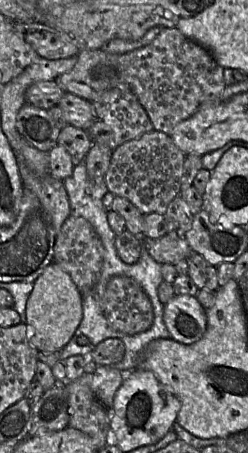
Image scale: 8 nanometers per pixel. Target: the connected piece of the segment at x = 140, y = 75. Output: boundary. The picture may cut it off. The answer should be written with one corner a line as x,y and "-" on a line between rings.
165,27
148,45
126,53
109,53
102,48
80,50
72,70
54,80
65,93
90,102
110,88
127,85
144,107
154,130
170,135
177,124
204,103
220,100
226,87
223,70
202,45
184,36
177,27

